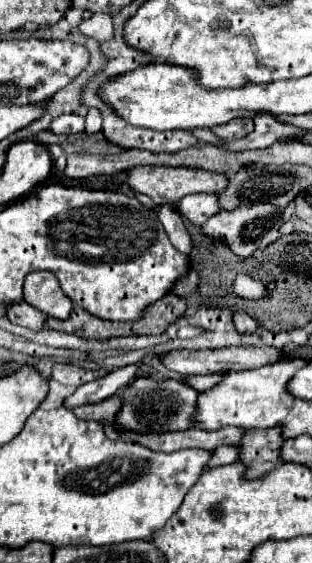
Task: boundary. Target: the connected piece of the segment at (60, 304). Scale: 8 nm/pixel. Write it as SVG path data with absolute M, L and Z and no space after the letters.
M45 270L27 274L23 294L25 294L27 304L35 306L37 310L41 310L53 318L65 320L65 318L69 318L69 314L73 310L73 302L61 290L57 278Z

